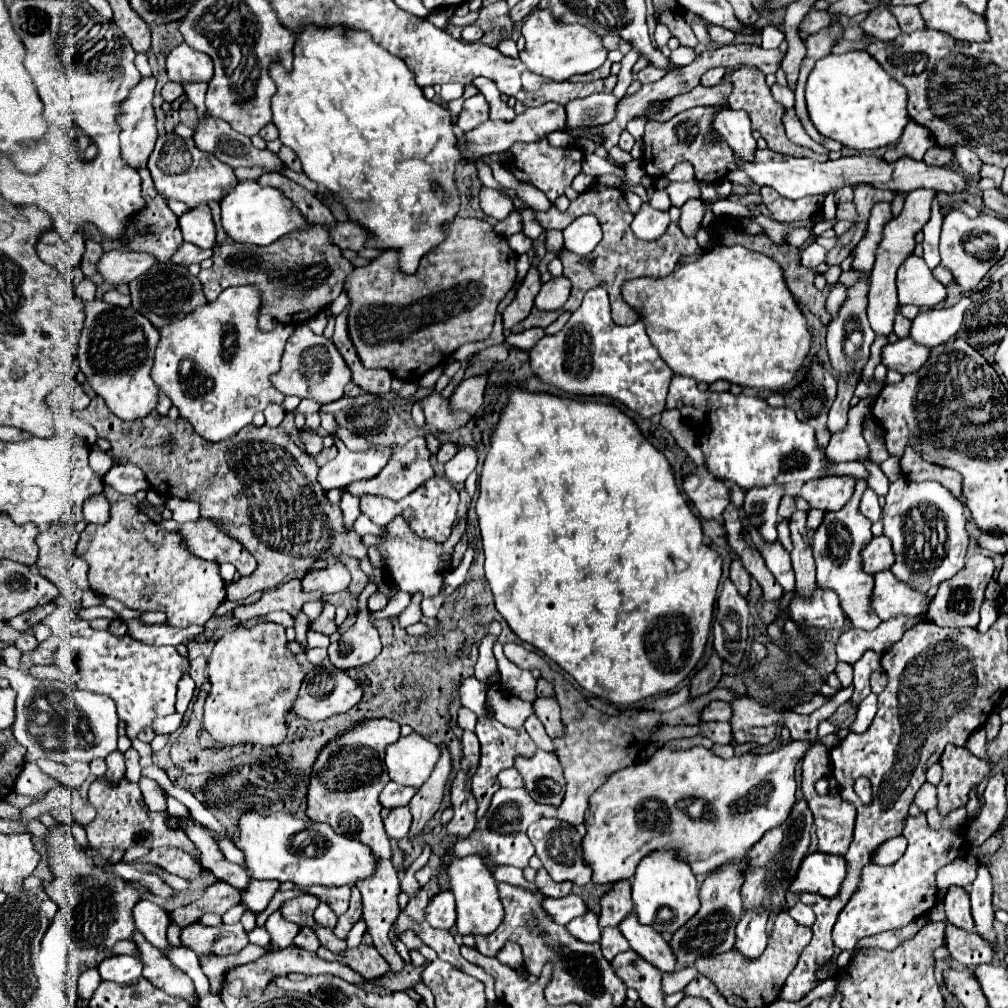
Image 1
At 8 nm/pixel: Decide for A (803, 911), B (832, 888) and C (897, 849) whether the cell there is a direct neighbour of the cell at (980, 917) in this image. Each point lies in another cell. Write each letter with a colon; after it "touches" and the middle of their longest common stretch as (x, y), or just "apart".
A: apart
B: apart
C: apart

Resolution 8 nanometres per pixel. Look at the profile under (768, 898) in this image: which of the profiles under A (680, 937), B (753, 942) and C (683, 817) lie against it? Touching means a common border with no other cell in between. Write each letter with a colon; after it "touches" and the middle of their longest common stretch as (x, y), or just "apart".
A: touches (743, 882)
B: touches (757, 908)
C: touches (772, 828)

